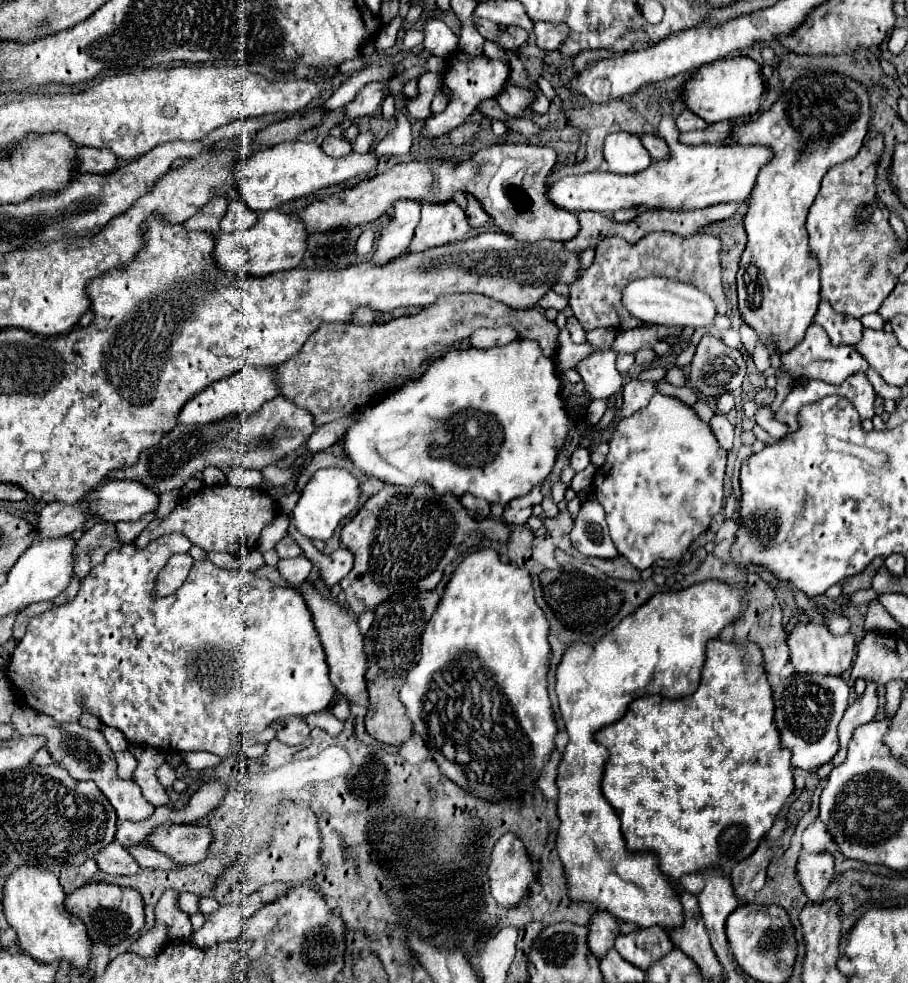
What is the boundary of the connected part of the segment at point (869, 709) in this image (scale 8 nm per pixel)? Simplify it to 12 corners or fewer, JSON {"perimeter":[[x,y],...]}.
{"perimeter":[[866,679],[866,691],[848,707],[840,725],[840,751],[832,765],[818,769],[826,779],[844,763],[852,731],[876,717],[878,683]]}

